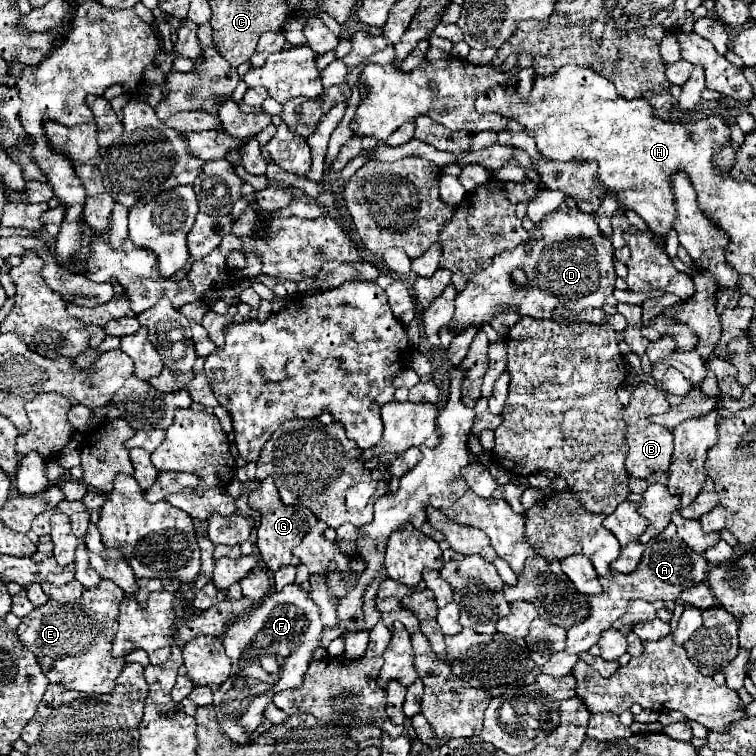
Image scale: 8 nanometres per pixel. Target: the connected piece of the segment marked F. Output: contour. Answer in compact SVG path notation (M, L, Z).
M295 583L286 585L282 592L266 596L264 602L260 602L252 612L248 612L248 616L240 616L228 626L228 630L222 634L222 644L232 660L232 676L218 688L218 692L214 692L214 710L218 716L216 720L220 724L220 732L224 732L224 738L240 746L252 742L250 734L262 724L264 710L272 702L272 696L280 690L300 688L304 672L312 662L312 654L320 648L322 632L324 624L320 620L320 608L312 604L312 598L306 590Z

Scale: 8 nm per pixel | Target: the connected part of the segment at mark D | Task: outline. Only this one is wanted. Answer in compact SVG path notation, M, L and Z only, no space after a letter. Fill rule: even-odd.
M566 198L558 210L546 214L540 222L544 232L542 240L530 240L532 254L524 252L524 246L506 250L494 256L488 268L472 272L468 286L456 296L456 314L452 328L462 332L470 324L482 326L490 322L500 308L516 308L522 316L536 320L552 320L556 306L564 306L572 314L580 314L586 308L602 308L606 298L614 292L614 248L608 238L598 230L596 216L578 210L572 198ZM522 266L528 276L528 288L516 288L510 278L514 268Z

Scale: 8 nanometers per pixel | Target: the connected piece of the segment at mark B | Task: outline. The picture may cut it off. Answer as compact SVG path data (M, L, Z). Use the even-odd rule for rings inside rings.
M648 382L636 386L632 390L632 398L628 406L624 406L622 416L626 422L626 440L628 440L628 456L626 456L626 470L634 478L648 478L658 470L670 470L672 464L672 432L660 428L658 424L650 424L650 414L662 414L670 408L668 400Z

